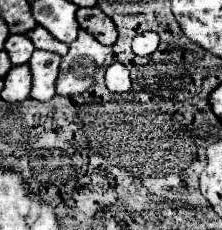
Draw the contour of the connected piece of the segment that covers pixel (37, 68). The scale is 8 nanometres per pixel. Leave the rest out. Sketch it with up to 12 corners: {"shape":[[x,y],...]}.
{"shape":[[34,51],[30,97],[54,97],[60,57],[50,51]]}

